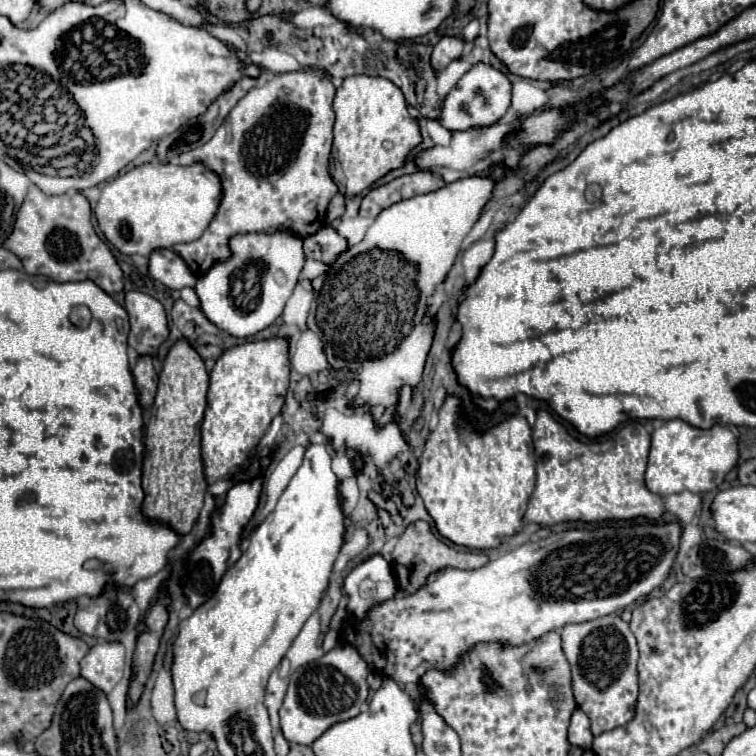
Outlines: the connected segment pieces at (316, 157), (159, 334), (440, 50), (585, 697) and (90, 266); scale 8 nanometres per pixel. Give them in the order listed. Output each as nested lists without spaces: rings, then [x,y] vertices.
[[[322,71],[274,75],[236,103],[206,145],[180,155],[182,165],[202,163],[222,181],[218,213],[202,237],[172,247],[196,277],[202,277],[212,263],[230,257],[228,239],[236,233],[290,229],[308,237],[324,227],[328,203],[336,195],[336,185],[328,173],[334,93],[334,85],[324,79]]]
[[[130,291],[126,293],[126,311],[130,315],[128,343],[140,355],[156,353],[158,345],[168,337],[164,307],[146,293]]]
[[[442,37],[432,51],[432,67],[440,73],[450,61],[458,59],[464,51],[464,39],[462,37]]]
[[[606,615],[592,621],[566,625],[562,629],[562,649],[572,665],[572,689],[578,707],[588,715],[592,735],[626,725],[634,719],[638,699],[638,645],[628,627],[618,615]]]
[[[36,185],[30,187],[22,203],[14,231],[6,239],[6,249],[16,253],[30,275],[46,275],[54,281],[92,279],[108,295],[124,291],[124,275],[108,245],[96,235],[90,223],[90,205],[78,191],[66,195],[46,195]]]

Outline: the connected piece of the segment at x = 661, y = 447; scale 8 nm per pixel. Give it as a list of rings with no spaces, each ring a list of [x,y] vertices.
[[[670,419],[664,421],[664,425],[654,429],[652,433],[652,447],[646,469],[646,487],[662,497],[680,493],[682,489],[688,489],[692,493],[708,493],[714,491],[724,481],[724,475],[728,475],[736,465],[738,465],[738,437],[734,437],[734,433],[728,427],[714,425],[712,429],[696,429],[684,423],[682,419]]]

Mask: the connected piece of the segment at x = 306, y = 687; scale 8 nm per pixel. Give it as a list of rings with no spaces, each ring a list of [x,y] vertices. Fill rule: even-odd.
[[[338,645],[310,665],[296,669],[290,675],[288,691],[280,707],[280,729],[288,743],[312,745],[332,725],[352,719],[360,713],[368,697],[368,665],[350,645]]]

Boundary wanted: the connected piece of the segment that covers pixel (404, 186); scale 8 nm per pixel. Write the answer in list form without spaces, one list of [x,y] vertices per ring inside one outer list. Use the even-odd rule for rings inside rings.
[[[418,171],[414,175],[404,175],[398,177],[382,187],[372,189],[364,199],[362,199],[362,207],[360,207],[360,217],[368,217],[368,219],[376,219],[378,213],[398,201],[406,201],[410,197],[416,195],[426,195],[436,191],[438,187],[442,187],[444,181],[436,179],[430,171]]]

